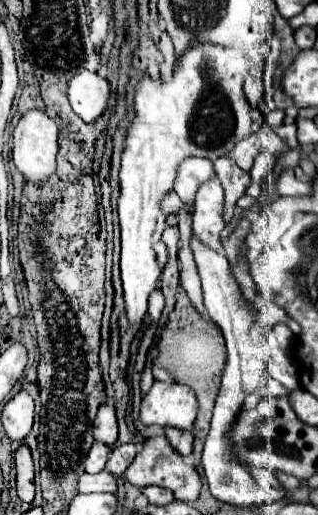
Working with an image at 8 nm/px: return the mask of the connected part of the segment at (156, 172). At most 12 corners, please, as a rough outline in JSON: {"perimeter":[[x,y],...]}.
{"perimeter":[[239,50],[145,74],[121,156],[121,278],[139,328],[159,204],[187,156],[251,134]]}

